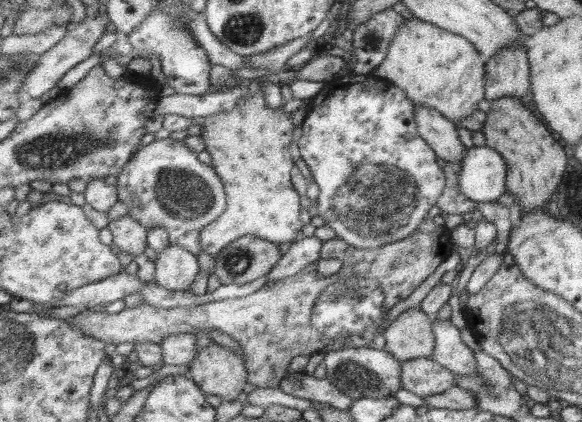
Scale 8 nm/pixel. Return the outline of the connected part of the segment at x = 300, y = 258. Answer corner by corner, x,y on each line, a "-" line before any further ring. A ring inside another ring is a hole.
315,235
294,242
281,261
267,273
268,281
292,277
311,263
317,263
318,259
321,259
323,247
324,242

